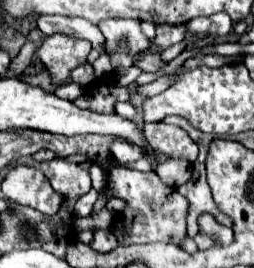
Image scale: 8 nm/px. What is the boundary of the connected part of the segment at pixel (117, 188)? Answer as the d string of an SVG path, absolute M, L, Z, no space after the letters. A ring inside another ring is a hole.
M110 168L108 186L112 190L112 198L120 198L126 202L124 210L114 216L114 220L124 220L120 226L114 226L114 234L118 236L120 246L128 244L148 244L148 242L172 242L180 246L186 240L186 198L176 188L166 186L156 172L138 172L126 168Z

